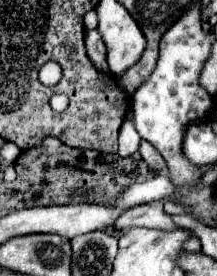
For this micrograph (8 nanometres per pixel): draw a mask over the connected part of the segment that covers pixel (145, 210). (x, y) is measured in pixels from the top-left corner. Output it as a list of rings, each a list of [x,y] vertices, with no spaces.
[[[155,202],[155,204],[143,204],[139,208],[131,208],[127,212],[123,212],[123,216],[119,216],[119,220],[113,224],[115,232],[127,230],[131,226],[145,226],[145,228],[161,228],[161,230],[171,230],[177,228],[177,224],[173,224],[173,220],[163,212],[163,202]]]

